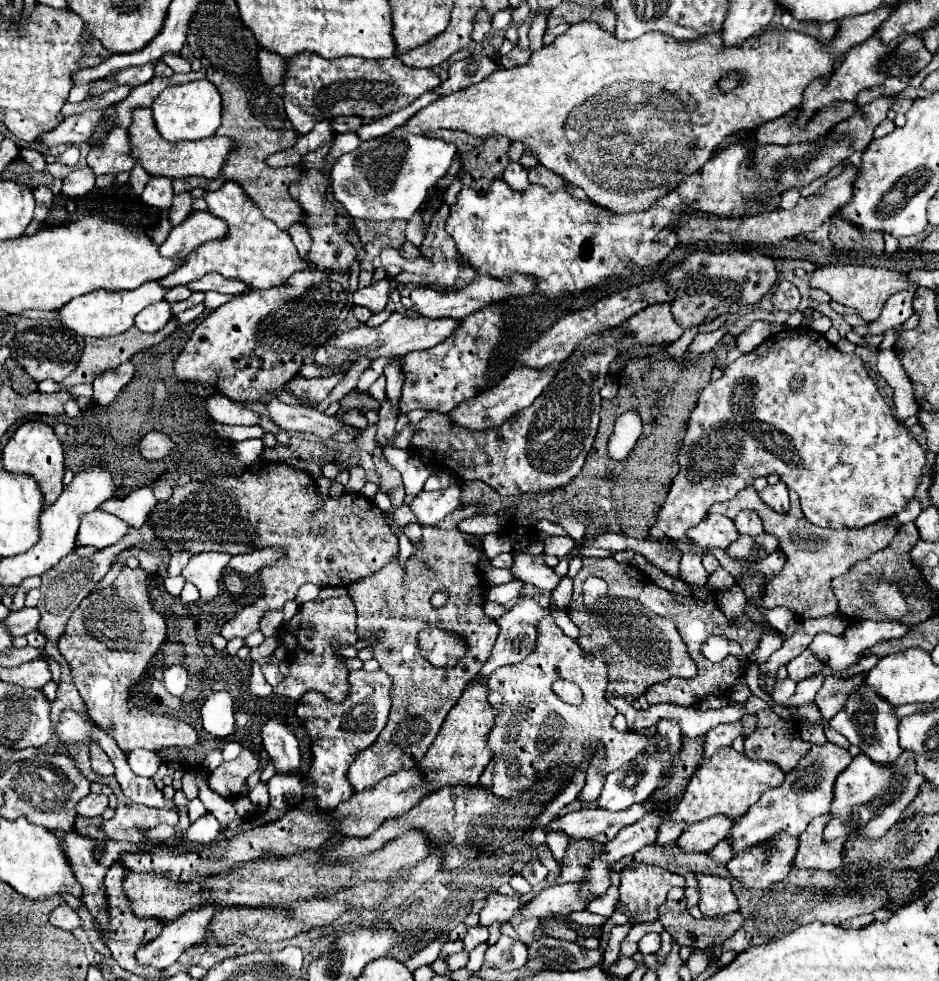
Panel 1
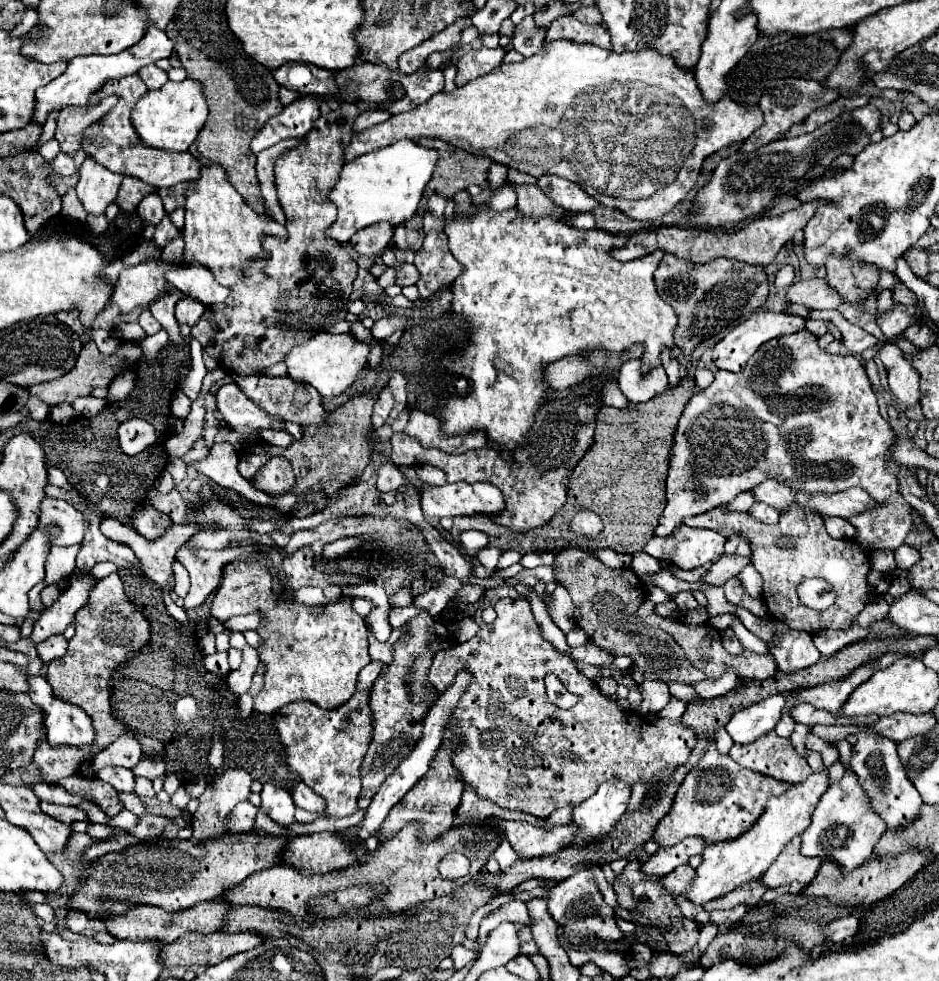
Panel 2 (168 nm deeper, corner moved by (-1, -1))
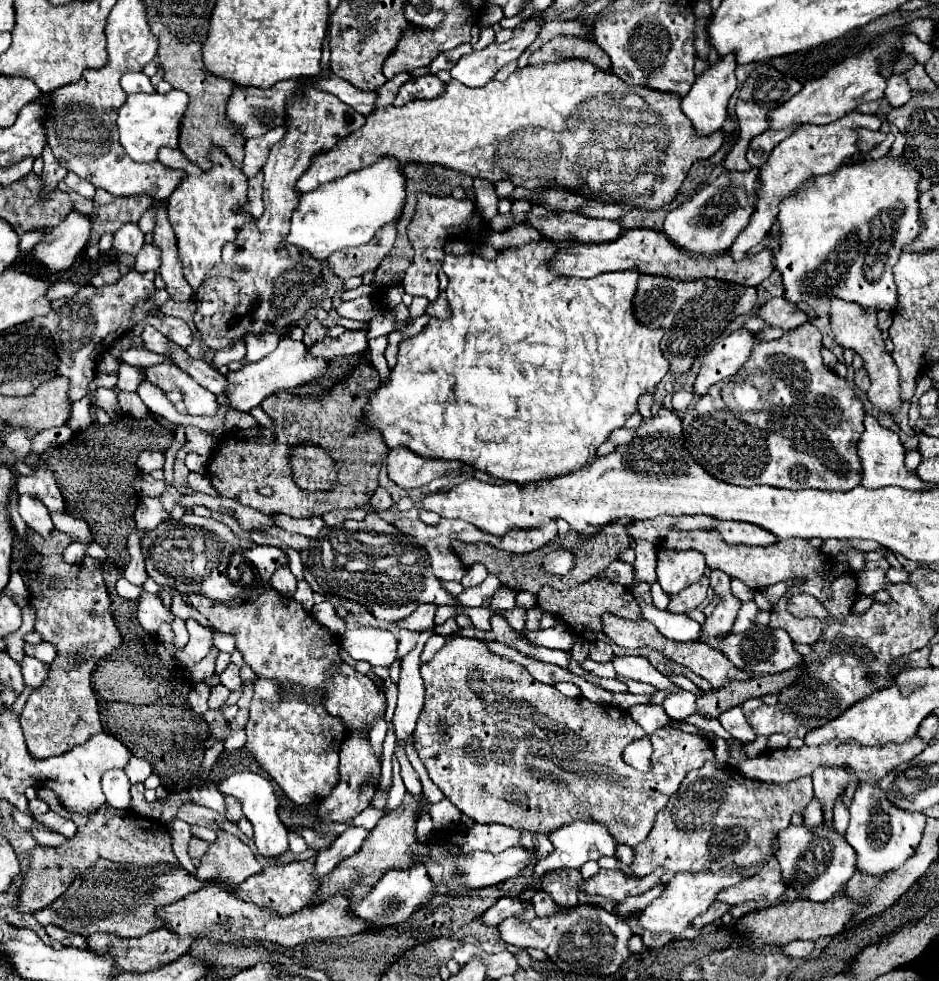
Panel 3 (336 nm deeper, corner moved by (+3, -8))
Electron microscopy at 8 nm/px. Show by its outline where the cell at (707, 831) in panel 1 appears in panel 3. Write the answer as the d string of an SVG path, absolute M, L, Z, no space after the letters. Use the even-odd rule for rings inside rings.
M658 868L658 872L652 872L650 876L644 876L644 878L624 876L620 870L600 870L596 876L588 878L580 890L586 894L598 894L598 896L604 896L606 900L618 902L628 896L644 894L646 890L658 884L658 878L662 874L664 874L662 868Z

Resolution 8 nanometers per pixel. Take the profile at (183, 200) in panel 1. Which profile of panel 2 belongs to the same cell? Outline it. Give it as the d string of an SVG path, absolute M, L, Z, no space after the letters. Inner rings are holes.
M166 213L166 217L158 223L158 227L156 227L156 233L154 233L154 237L152 237L152 241L156 241L156 245L160 245L160 247L164 247L170 239L174 239L178 235L178 227L170 221L170 213Z

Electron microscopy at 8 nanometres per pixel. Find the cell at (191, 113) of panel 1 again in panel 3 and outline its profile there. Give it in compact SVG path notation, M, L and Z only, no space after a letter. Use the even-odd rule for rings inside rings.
M170 90L168 94L132 94L118 112L120 144L128 156L136 162L154 162L158 148L178 146L178 126L182 122L188 96L182 90Z

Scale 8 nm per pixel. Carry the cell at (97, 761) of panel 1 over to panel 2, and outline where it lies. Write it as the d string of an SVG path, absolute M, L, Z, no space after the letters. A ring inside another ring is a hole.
M102 767L96 771L96 777L110 783L120 793L134 791L134 773L124 767Z

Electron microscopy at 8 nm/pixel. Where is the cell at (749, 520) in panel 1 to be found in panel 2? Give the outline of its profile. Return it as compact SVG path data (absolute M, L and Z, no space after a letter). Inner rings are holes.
M732 535L730 541L726 543L726 549L724 551L746 557L746 555L750 555L750 541L744 539L744 537L740 537L740 535Z

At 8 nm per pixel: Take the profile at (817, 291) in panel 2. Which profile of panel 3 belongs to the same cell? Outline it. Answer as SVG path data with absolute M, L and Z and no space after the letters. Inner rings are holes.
M782 296L772 298L766 304L762 304L758 308L756 316L762 318L764 322L768 322L770 326L778 326L782 330L792 330L806 322L806 314L798 312L798 308L790 308L790 304L786 304L786 300L782 300Z

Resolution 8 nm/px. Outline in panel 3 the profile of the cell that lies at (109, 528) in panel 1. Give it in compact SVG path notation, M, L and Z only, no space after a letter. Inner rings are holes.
M26 494L20 496L18 498L18 512L24 518L24 522L30 528L34 528L34 532L38 532L42 536L52 532L54 524L50 520L50 514L48 514L46 506L40 500L36 500L34 496L26 496Z

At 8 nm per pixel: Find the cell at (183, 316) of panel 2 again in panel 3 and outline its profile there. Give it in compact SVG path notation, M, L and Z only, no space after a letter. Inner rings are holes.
M164 316L164 318L146 318L144 324L152 324L156 330L160 330L166 338L170 338L174 344L178 344L180 348L188 348L192 344L192 330L190 326L180 320L180 318L172 318L172 316Z

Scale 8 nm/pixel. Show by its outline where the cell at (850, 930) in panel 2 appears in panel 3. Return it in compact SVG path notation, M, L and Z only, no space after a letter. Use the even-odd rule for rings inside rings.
M790 942L786 946L782 946L782 952L788 956L788 958L806 958L814 948L814 942Z

